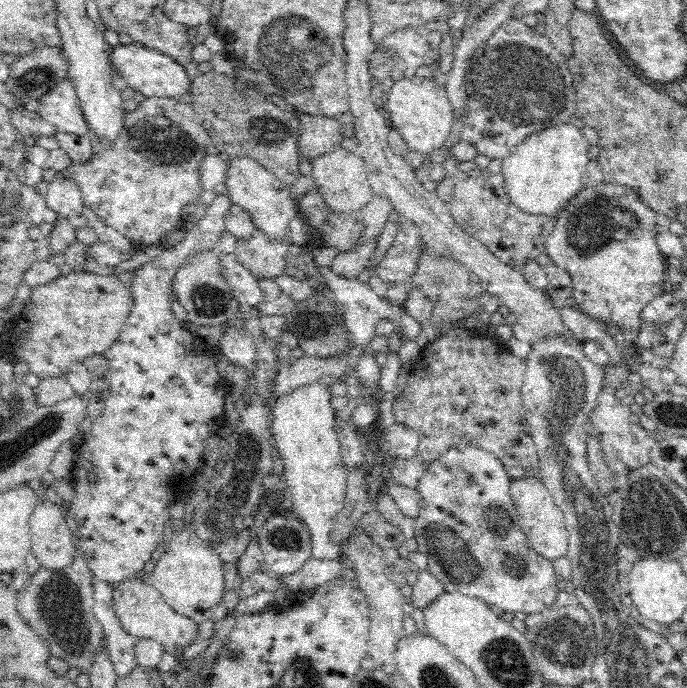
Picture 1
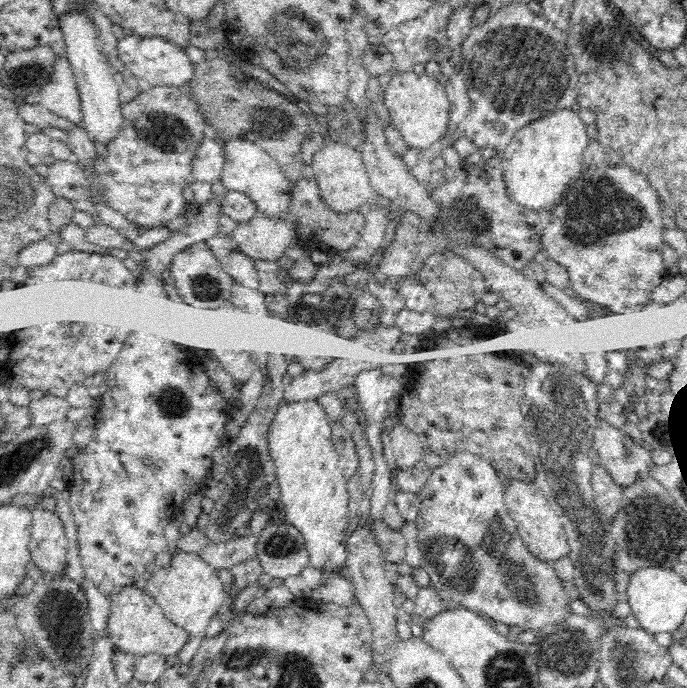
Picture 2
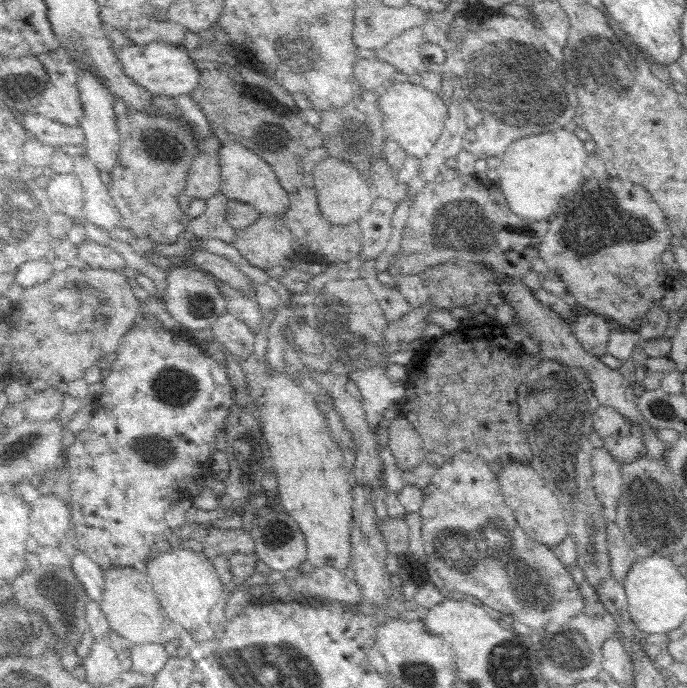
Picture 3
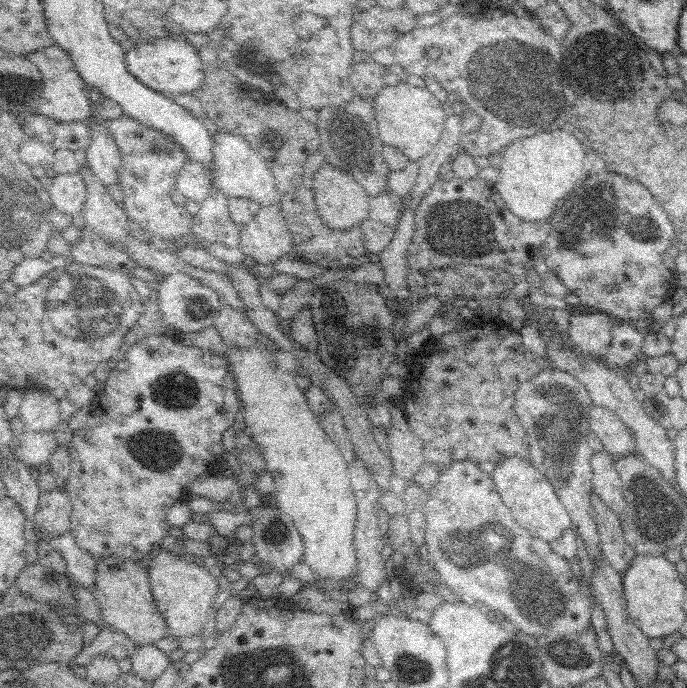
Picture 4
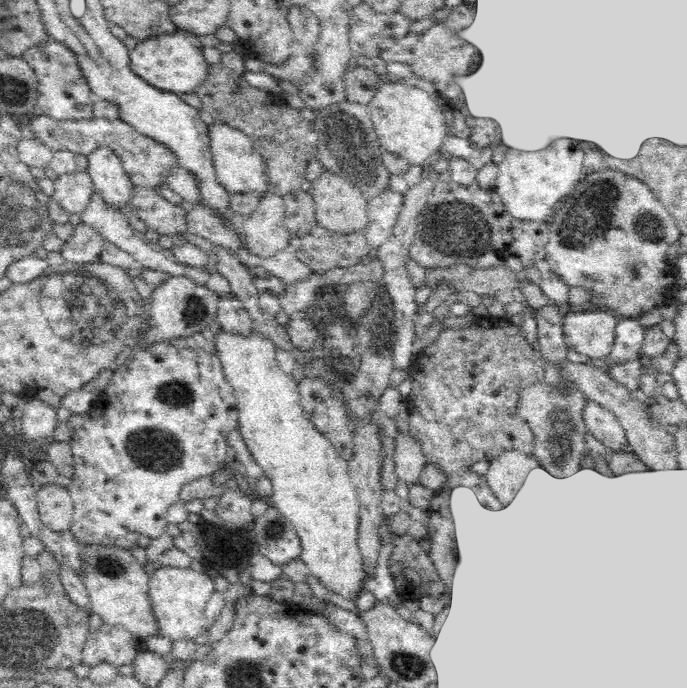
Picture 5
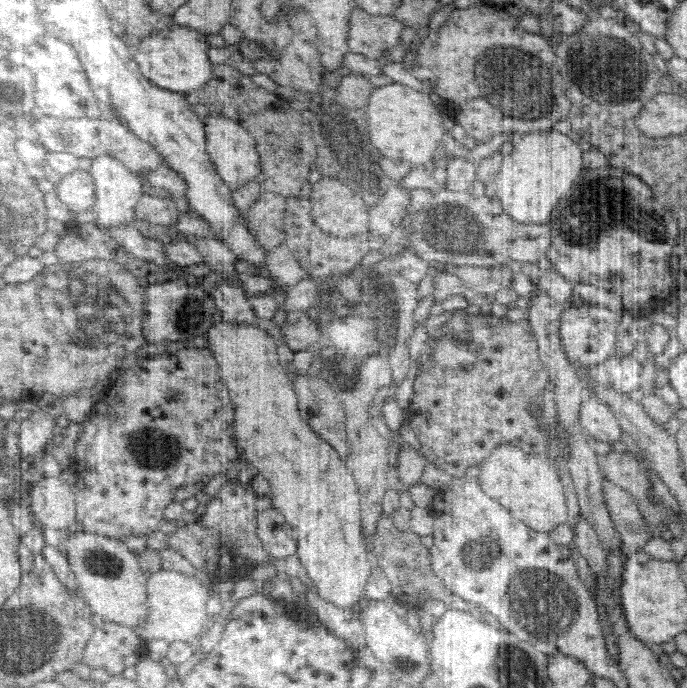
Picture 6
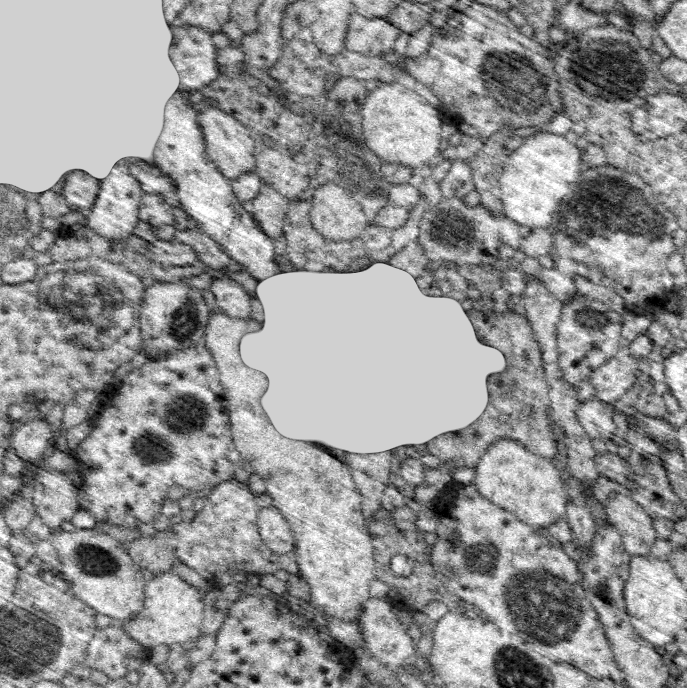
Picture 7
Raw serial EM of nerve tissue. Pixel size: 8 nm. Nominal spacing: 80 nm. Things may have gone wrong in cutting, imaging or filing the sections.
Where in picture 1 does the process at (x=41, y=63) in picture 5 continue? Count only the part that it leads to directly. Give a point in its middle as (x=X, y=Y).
(x=61, y=109)

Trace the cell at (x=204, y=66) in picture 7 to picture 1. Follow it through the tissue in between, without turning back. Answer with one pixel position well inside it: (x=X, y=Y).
(x=155, y=75)

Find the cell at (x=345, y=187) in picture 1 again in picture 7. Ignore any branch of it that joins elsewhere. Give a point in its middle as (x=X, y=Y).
(x=338, y=216)

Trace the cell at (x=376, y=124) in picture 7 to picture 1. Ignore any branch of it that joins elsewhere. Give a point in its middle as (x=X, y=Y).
(x=419, y=108)

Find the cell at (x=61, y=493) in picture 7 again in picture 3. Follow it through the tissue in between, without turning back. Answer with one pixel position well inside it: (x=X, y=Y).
(x=51, y=517)

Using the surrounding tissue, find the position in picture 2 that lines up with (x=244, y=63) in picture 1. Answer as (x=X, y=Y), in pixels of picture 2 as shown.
(x=244, y=51)

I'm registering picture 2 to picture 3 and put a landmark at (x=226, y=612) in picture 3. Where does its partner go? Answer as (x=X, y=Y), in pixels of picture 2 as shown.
(x=226, y=617)

